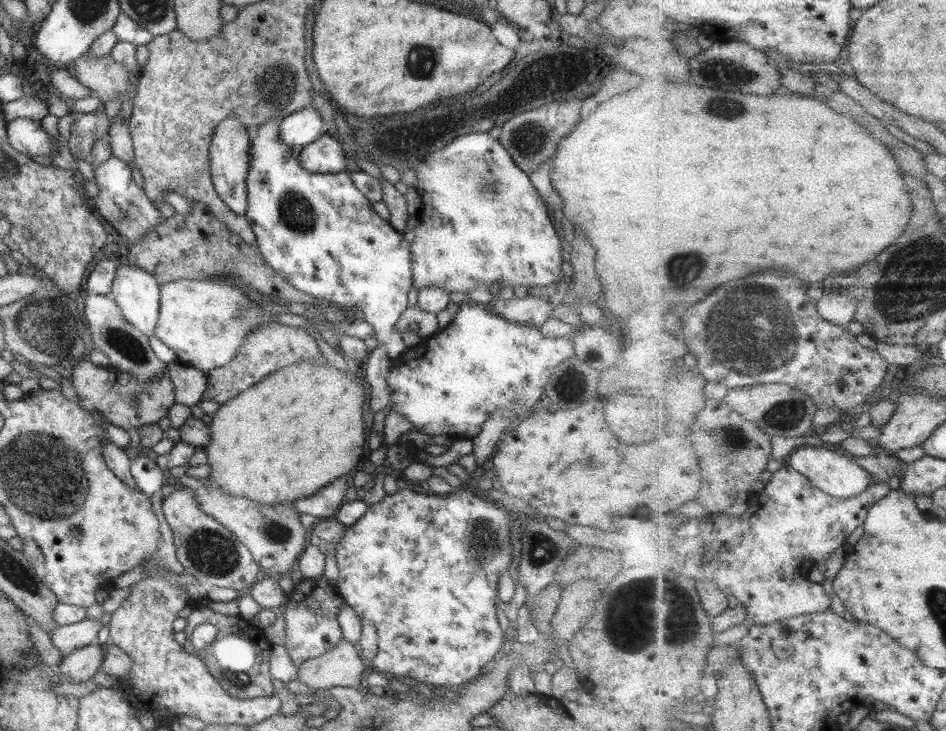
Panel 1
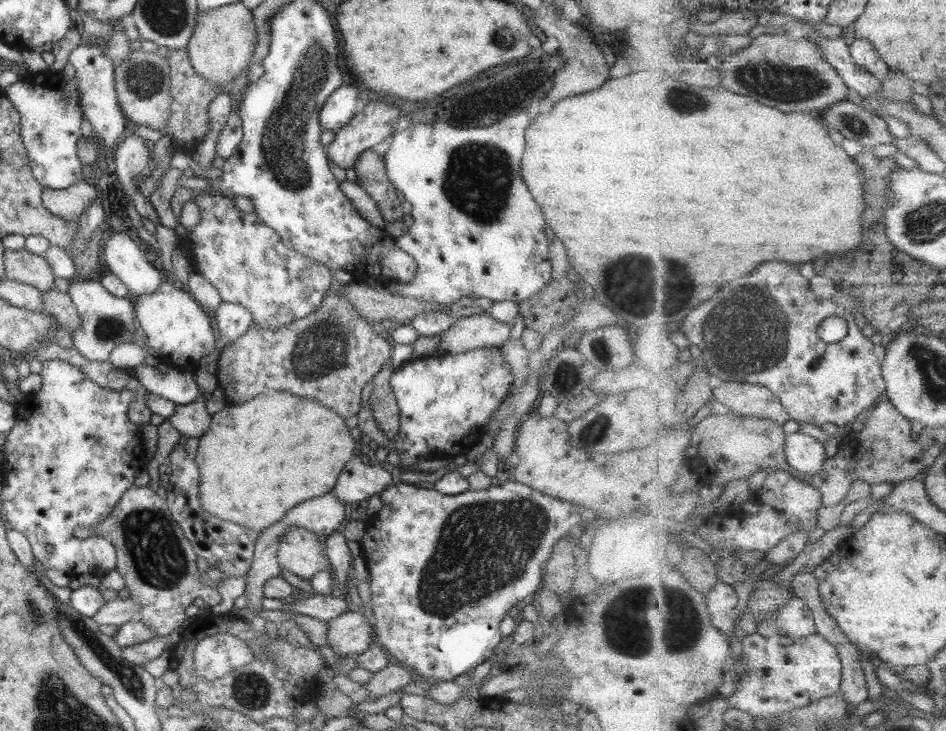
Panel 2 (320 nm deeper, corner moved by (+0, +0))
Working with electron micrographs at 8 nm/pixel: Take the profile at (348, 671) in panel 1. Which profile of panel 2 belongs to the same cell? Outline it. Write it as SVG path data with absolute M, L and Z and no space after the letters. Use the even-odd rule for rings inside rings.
M353 608L329 621L327 646L338 656L357 656L373 642L371 626L366 618Z

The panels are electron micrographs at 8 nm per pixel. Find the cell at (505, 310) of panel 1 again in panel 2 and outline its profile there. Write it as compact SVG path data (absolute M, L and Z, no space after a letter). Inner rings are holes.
M488 313L455 317L440 334L433 355L463 354L476 348L499 347L508 340L511 325L497 322Z

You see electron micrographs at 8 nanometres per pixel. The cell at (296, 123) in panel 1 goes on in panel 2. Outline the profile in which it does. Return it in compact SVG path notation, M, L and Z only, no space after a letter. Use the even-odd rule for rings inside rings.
M338 86L328 97L319 111L319 128L339 131L355 115L359 90L355 86Z

